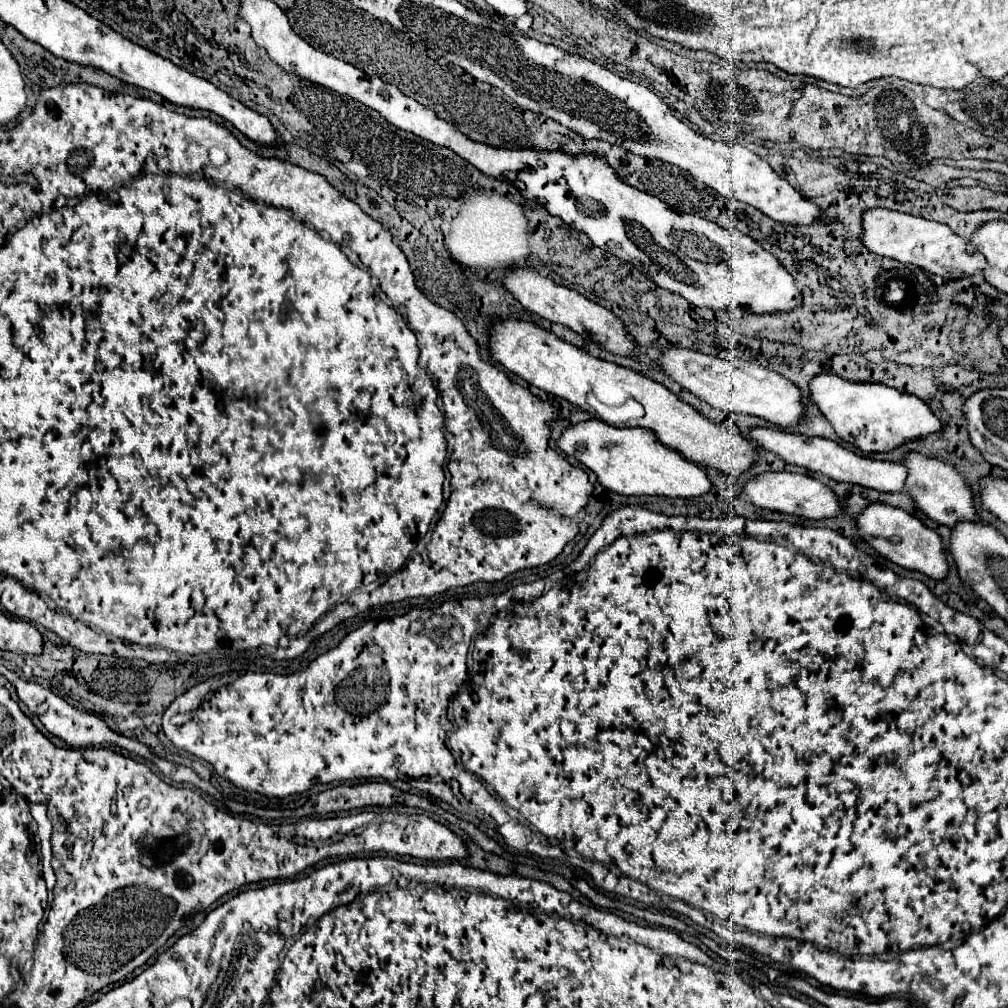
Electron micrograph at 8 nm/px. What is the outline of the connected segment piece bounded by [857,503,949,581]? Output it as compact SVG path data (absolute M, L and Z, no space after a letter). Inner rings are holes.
M871 503L857 519L857 527L859 527L859 535L889 561L905 569L925 573L927 577L939 579L939 581L949 575L949 561L947 561L947 553L943 547L943 539L939 537L935 529L929 529L915 515L899 507L885 505L885 503Z

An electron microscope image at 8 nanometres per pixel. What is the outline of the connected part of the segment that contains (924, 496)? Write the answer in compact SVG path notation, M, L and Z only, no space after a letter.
M909 453L903 459L903 465L909 469L909 477L907 477L907 493L915 499L917 507L921 511L925 511L925 515L929 515L933 521L943 523L947 527L955 527L955 523L959 519L971 519L975 523L979 523L979 515L975 509L975 497L971 491L971 485L967 483L967 479L951 465L925 457L921 453Z

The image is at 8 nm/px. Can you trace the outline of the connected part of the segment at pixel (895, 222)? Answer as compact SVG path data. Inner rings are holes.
M869 209L863 213L863 243L877 255L891 257L905 265L919 265L921 269L945 279L959 279L961 273L977 275L989 267L983 255L979 255L967 239L953 233L947 225L891 209Z

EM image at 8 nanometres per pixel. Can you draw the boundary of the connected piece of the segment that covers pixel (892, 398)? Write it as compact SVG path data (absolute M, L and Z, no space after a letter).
M823 373L811 381L811 401L819 405L837 435L863 453L887 453L909 441L925 439L929 433L941 435L945 429L945 423L925 401L881 383L851 383Z

